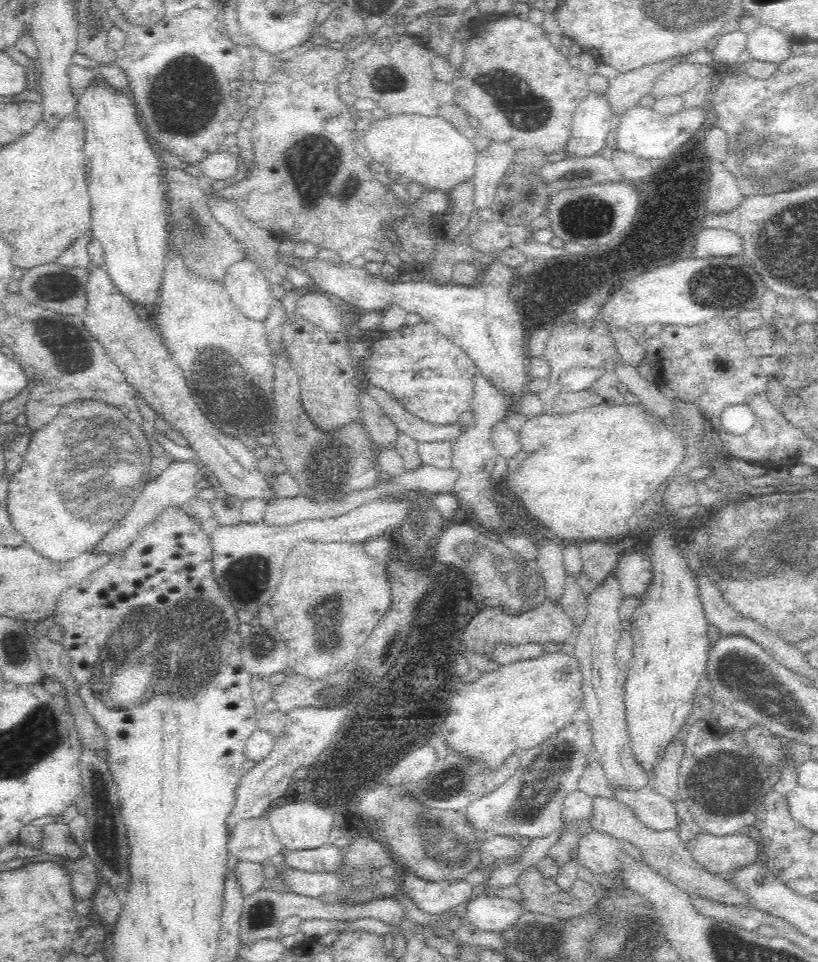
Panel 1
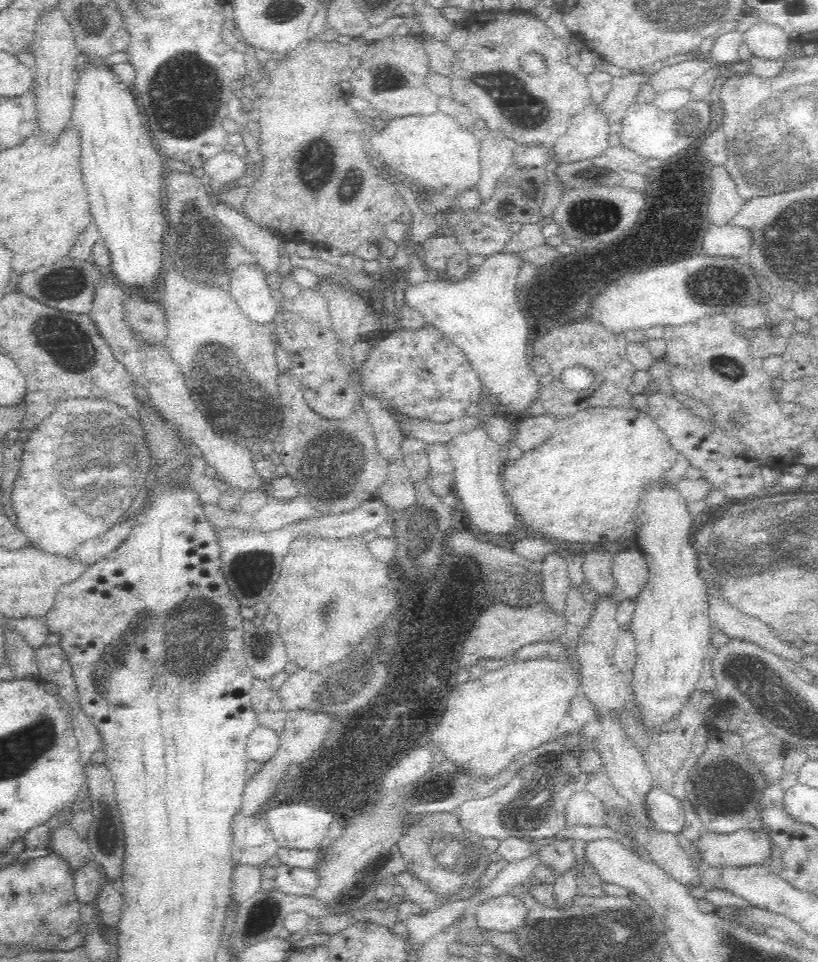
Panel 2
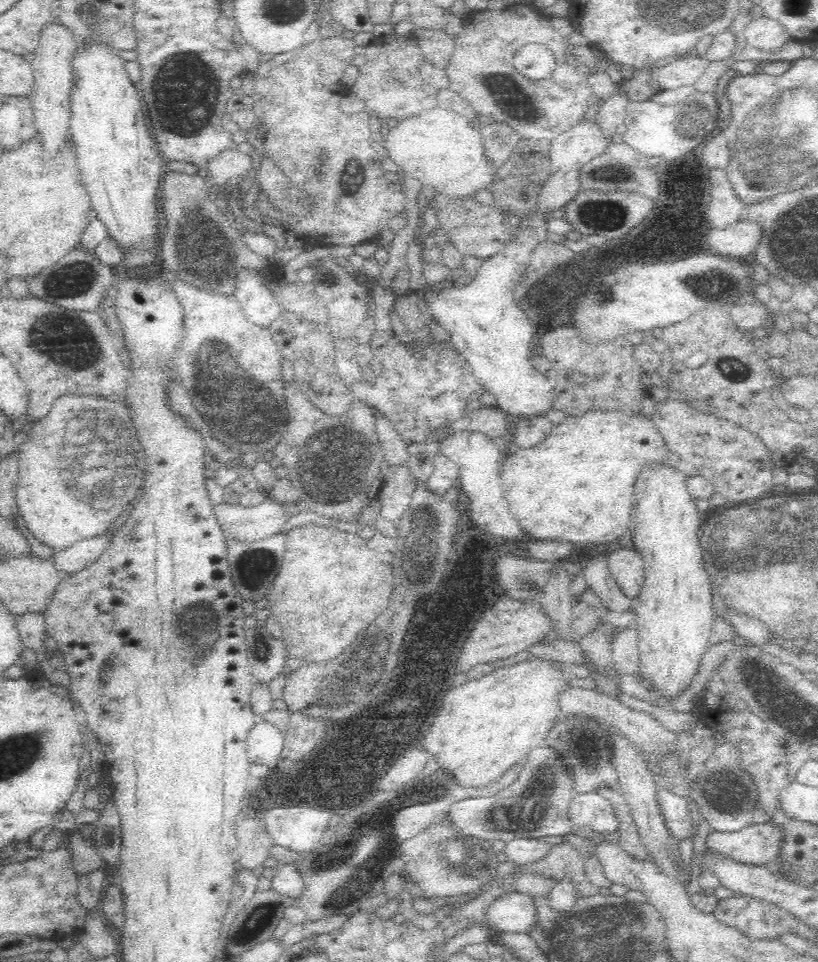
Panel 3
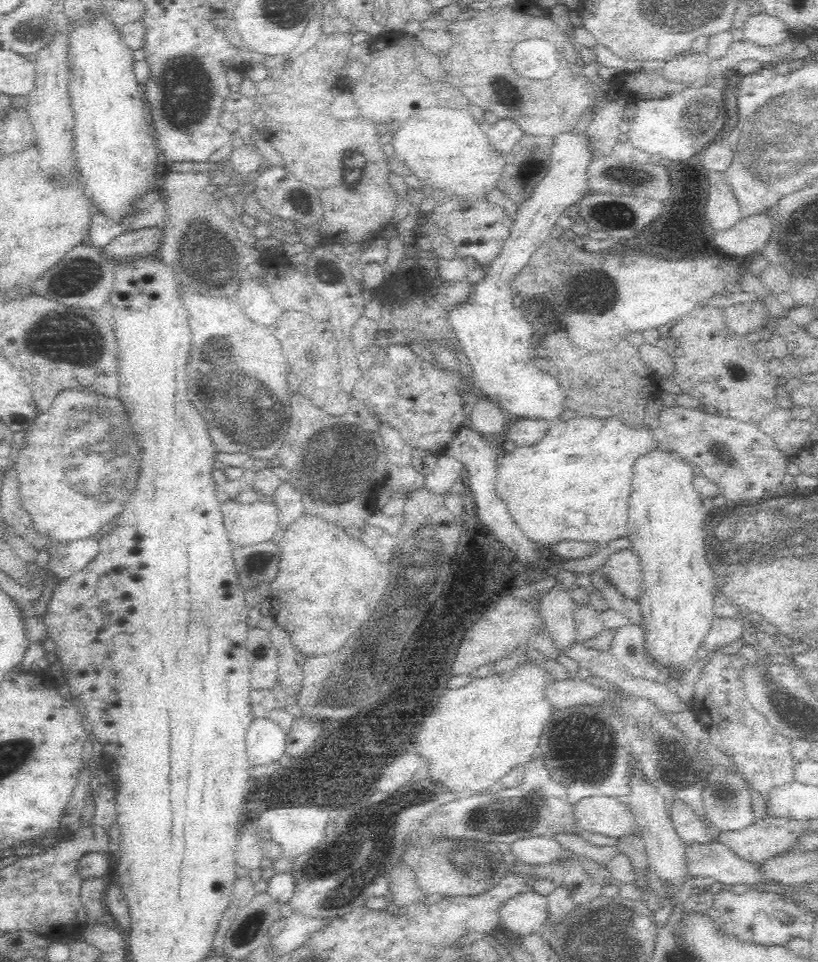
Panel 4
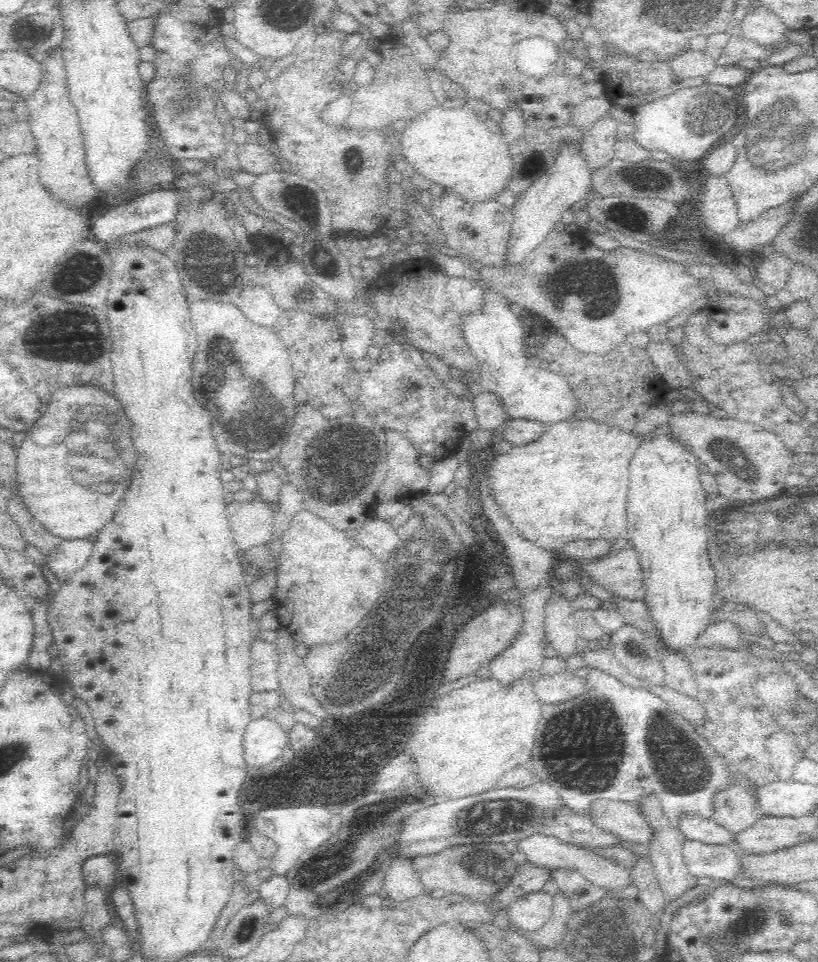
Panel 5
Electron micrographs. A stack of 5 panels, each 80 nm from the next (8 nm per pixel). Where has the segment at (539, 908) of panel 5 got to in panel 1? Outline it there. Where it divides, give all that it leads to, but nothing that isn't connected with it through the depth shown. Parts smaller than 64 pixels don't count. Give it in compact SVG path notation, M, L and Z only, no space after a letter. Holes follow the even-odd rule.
M498 896L476 897L467 904L466 920L484 931L503 933L512 928L524 914L521 903L511 898Z

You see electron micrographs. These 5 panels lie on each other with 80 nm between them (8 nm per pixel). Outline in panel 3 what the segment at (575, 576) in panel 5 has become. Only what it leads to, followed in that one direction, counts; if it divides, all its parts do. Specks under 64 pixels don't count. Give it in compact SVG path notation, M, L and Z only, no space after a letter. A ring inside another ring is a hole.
M622 547L606 555L606 567L612 573L620 590L634 600L642 590L643 562L634 549Z

